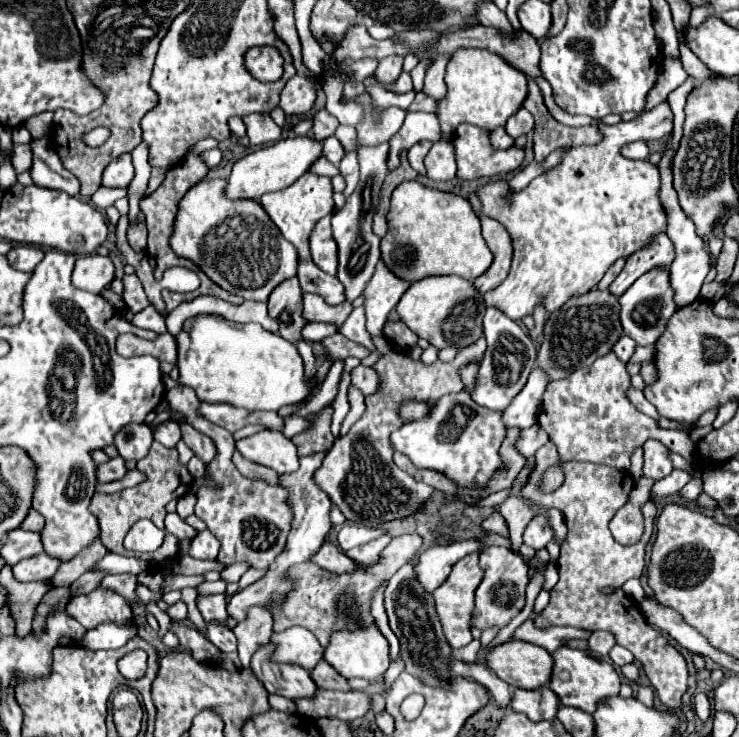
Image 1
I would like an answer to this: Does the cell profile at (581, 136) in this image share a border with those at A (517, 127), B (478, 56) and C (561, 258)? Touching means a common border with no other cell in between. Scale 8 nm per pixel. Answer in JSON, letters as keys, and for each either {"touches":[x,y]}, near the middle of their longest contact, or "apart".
{"A":{"touches":[532,116]},"B":{"touches":[527,93]},"C":{"touches":[589,144]}}

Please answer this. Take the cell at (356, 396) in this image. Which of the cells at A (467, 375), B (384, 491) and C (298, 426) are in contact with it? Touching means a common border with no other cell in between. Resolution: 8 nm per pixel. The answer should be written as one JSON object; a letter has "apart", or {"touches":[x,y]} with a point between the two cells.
{"A":"apart","B":{"touches":[357,419]},"C":"apart"}

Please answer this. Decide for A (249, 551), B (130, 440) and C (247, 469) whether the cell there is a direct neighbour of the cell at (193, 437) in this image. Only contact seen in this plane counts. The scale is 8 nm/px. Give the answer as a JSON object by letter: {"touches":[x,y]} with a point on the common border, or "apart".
{"A":{"touches":[208,437]},"B":"apart","C":"apart"}

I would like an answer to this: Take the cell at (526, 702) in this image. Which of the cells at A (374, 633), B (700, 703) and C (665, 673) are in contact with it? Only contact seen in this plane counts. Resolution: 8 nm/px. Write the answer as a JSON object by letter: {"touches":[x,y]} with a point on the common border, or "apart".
{"A":"apart","B":"apart","C":"apart"}

